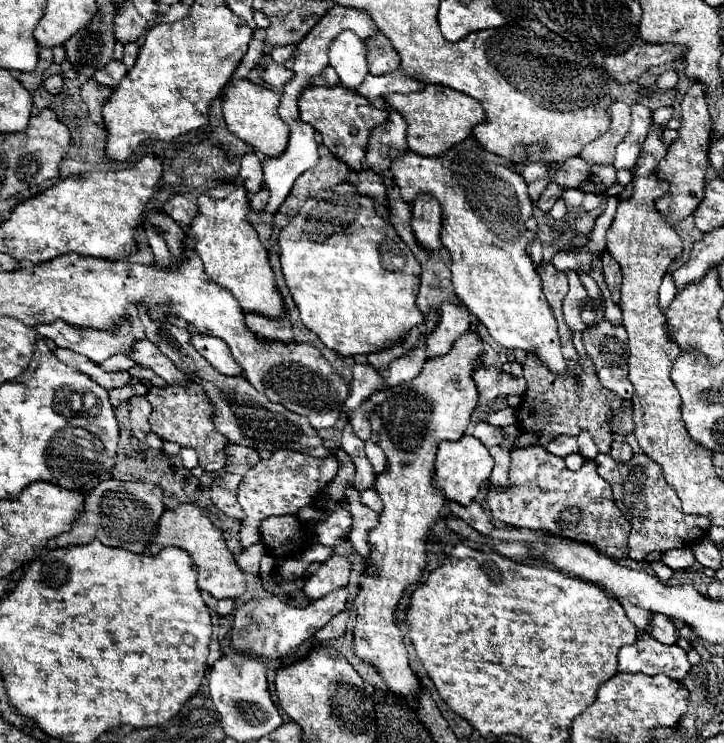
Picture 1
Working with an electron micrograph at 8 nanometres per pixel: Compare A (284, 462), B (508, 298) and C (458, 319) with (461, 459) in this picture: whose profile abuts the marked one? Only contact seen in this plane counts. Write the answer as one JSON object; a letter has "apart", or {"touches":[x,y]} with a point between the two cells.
{"A":"apart","B":"apart","C":"apart"}

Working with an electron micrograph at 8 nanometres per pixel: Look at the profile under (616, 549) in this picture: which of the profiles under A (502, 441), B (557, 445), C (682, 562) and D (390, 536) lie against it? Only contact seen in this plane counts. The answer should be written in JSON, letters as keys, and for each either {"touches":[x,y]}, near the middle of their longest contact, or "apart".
{"A":{"touches":[499,487]},"B":{"touches":[553,453]},"C":"apart","D":"apart"}

